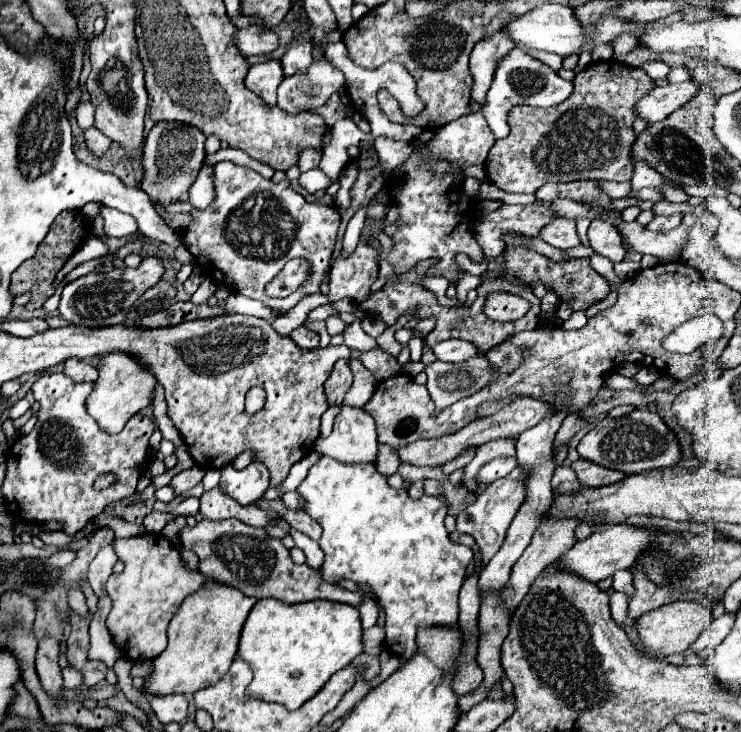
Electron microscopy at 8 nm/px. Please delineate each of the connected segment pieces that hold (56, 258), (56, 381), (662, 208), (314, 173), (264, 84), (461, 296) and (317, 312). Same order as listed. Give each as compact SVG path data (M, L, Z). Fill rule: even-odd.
M64 211L56 217L56 221L52 223L48 235L44 237L44 241L38 245L38 251L36 251L36 257L24 261L24 265L20 265L20 269L16 269L12 273L12 283L10 283L10 289L14 295L22 295L26 291L32 293L32 299L30 303L26 305L28 309L38 309L44 305L44 301L48 297L54 295L54 287L52 287L52 281L56 277L56 273L62 269L62 265L66 263L66 259L74 253L74 249L80 247L80 243L86 239L88 231L92 229L92 223L80 213L80 211Z
M46 373L32 385L34 399L42 405L38 423L10 447L8 473L2 485L6 509L12 517L40 525L58 521L64 533L74 535L98 517L108 503L134 495L138 477L148 463L148 439L154 433L154 421L134 415L124 431L116 435L102 431L86 409L86 399L94 387L96 383L76 383L64 373ZM108 473L116 475L116 481L108 489L96 491L94 479Z
M666 199L656 201L654 207L652 207L652 211L654 211L656 215L676 215L676 213L692 213L692 211L698 213L698 209L690 207L688 203L680 203L680 205L678 205L678 203L670 203L670 201L666 201Z
M310 169L310 171L300 173L298 183L300 183L308 193L316 193L318 189L328 189L328 185L330 185L328 177L326 177L320 169Z
M278 59L256 63L246 75L246 87L260 95L268 105L276 105L276 89L282 81L284 73Z
M469 273L463 275L456 287L458 301L455 306L460 306L466 301L468 292L478 287L481 277L482 276L473 276Z
M322 305L322 307L314 309L314 311L310 311L308 317L306 317L306 321L324 321L324 319L328 319L330 315L338 315L336 309L334 309L332 305Z

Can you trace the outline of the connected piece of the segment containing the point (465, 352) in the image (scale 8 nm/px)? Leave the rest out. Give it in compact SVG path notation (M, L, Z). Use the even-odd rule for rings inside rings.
M462 339L440 341L438 345L432 347L432 351L436 353L436 357L440 361L448 361L448 363L460 363L460 361L468 361L472 357L482 355L476 345L472 345L468 341L462 341Z

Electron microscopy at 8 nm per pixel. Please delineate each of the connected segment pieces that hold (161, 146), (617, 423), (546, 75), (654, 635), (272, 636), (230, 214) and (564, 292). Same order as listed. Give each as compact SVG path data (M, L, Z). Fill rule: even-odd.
M156 123L146 141L144 141L144 177L140 183L140 189L154 201L154 205L160 205L162 209L166 209L172 203L188 203L188 191L192 187L192 183L198 177L198 171L204 165L204 133L200 133L200 129L192 127L192 125L184 125L184 123Z
M634 409L632 413L620 419L602 419L590 433L582 437L582 441L578 443L578 453L582 459L594 461L608 469L622 471L626 475L650 469L676 467L682 459L682 449L674 431L664 423L664 419L656 411L646 409Z
M512 49L508 55L504 55L498 61L490 91L486 93L486 103L482 105L482 115L494 133L496 139L502 139L510 133L510 127L506 123L508 109L512 105L534 105L534 107L554 107L560 105L568 95L564 95L564 79L560 79L546 63L532 59L526 53L520 53L518 49Z
M676 601L670 605L662 605L654 611L644 613L642 617L636 619L634 629L638 633L638 639L642 647L652 655L652 657L666 657L674 653L684 653L688 645L710 625L712 621L712 611L690 601Z
M260 599L242 629L238 657L254 671L246 693L252 699L284 705L288 711L298 709L312 699L328 679L364 653L360 611L348 603L310 601L288 605L276 599Z
M230 161L214 165L214 187L214 203L204 211L192 209L190 213L194 221L182 229L186 249L196 261L200 261L200 265L204 265L208 275L236 293L266 303L274 311L272 317L286 315L304 297L320 293L320 285L330 271L330 259L340 225L340 213L336 207L310 203L296 193L288 181L272 183L254 169L238 167ZM286 257L306 257L314 275L290 297L272 299L264 293L264 287L270 283L270 277L276 275L278 267L282 267L280 261L286 261Z
M508 247L504 251L504 256L506 260L503 266L505 272L500 274L501 277L508 279L508 281L522 279L522 283L526 283L526 285L542 281L548 289L554 289L558 297L570 297L570 305L572 305L574 311L590 307L596 301L602 301L610 293L610 287L608 287L606 279L590 267L588 259L552 261L552 259L548 259L548 257L544 257L536 251L524 249L524 247Z

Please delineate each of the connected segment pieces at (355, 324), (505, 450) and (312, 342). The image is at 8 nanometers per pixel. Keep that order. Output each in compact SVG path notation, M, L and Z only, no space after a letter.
M354 319L344 329L344 343L356 351L370 351L376 347L376 341L362 331L362 319Z
M494 439L494 441L480 445L476 457L474 457L466 467L462 467L462 471L464 471L462 485L464 485L466 481L470 481L470 479L478 473L478 469L480 469L484 463L488 463L490 459L495 459L496 457L514 457L514 453L516 453L516 449L514 449L514 439Z
M300 325L298 329L294 329L290 333L290 337L296 341L296 345L304 347L304 349L312 349L312 347L318 347L318 335L314 331L310 331L308 327Z

